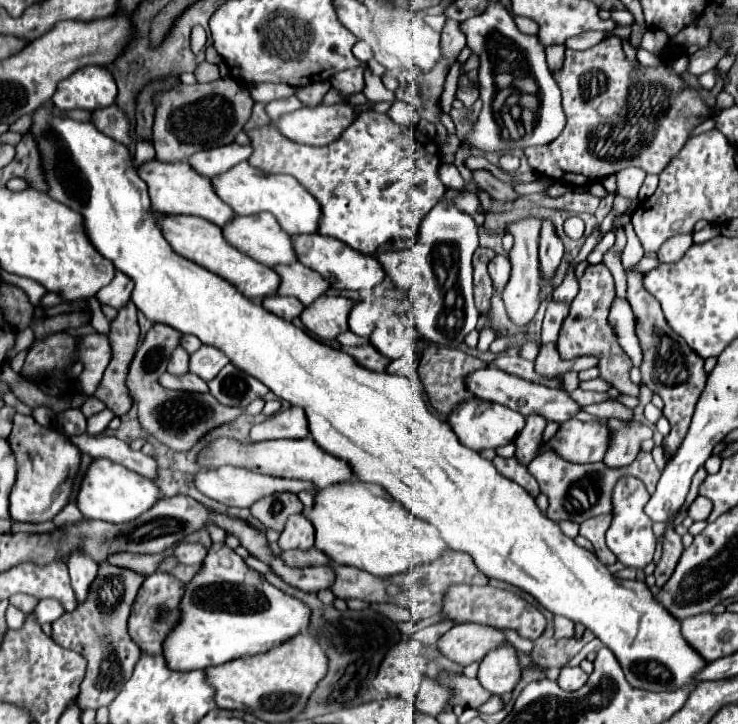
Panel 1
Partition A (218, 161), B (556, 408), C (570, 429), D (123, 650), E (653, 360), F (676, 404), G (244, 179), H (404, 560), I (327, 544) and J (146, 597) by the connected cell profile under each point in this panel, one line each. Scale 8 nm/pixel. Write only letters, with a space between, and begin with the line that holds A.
A
B
C
D
E F
G
H I
J

